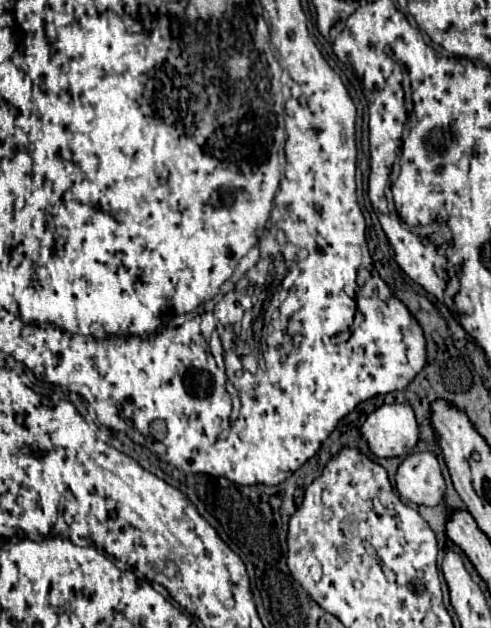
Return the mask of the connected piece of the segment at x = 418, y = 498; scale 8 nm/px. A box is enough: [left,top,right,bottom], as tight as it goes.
[396,452,444,506]

